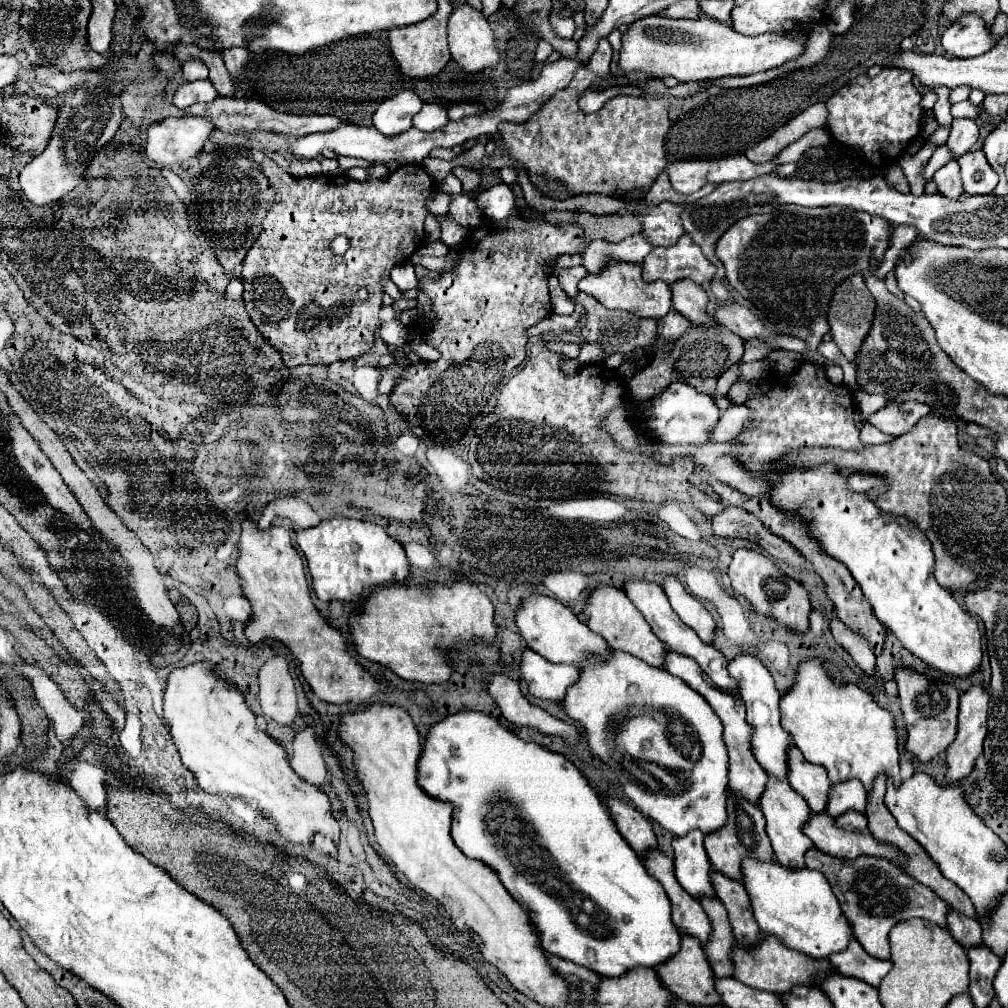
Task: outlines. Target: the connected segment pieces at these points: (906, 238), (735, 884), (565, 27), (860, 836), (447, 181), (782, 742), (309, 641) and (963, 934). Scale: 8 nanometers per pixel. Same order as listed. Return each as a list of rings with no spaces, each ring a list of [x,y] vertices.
[[[896,226],[894,228],[894,234],[892,234],[892,244],[888,248],[888,254],[884,256],[880,268],[876,270],[876,276],[880,280],[886,278],[886,274],[890,270],[894,270],[894,262],[898,260],[898,256],[902,254],[902,250],[916,238],[916,230],[914,228],[908,228],[908,226]]]
[[[712,872],[712,886],[716,890],[716,898],[724,904],[730,926],[734,926],[734,938],[740,946],[752,946],[760,940],[760,928],[752,916],[752,906],[744,886],[738,880],[722,876],[720,872]]]
[[[556,8],[556,10],[554,10],[550,22],[552,22],[552,26],[554,26],[554,30],[556,30],[558,36],[562,36],[562,38],[572,38],[572,34],[574,34],[574,30],[576,30],[576,24],[574,24],[572,18],[562,18],[562,16],[560,16],[560,10],[562,10],[562,8]]]
[[[826,812],[820,814],[810,814],[808,822],[804,824],[804,834],[814,842],[816,848],[820,848],[822,852],[830,854],[830,856],[840,856],[840,858],[848,858],[854,860],[858,856],[878,856],[878,858],[888,858],[900,864],[900,852],[896,852],[896,848],[884,848],[884,844],[876,844],[876,840],[872,840],[868,826],[866,826],[866,816],[862,812],[844,812],[838,818],[828,816]]]
[[[452,173],[449,174],[440,185],[441,191],[447,194],[460,194],[463,192],[461,181]]]
[[[740,654],[734,660],[728,662],[728,672],[730,676],[738,682],[738,694],[746,702],[746,722],[752,726],[752,752],[758,760],[758,764],[770,774],[780,780],[786,780],[788,766],[786,766],[786,750],[790,744],[790,734],[782,730],[780,726],[780,710],[778,710],[778,700],[780,692],[774,686],[774,678],[768,672],[768,668],[762,664],[758,656],[752,654]]]
[[[250,516],[242,522],[242,534],[238,540],[236,570],[242,580],[242,592],[252,606],[252,616],[246,622],[246,638],[250,644],[266,640],[282,642],[298,660],[302,676],[308,680],[312,692],[326,702],[356,702],[366,706],[372,694],[382,690],[382,682],[374,680],[344,646],[342,634],[328,626],[310,600],[308,580],[304,574],[304,562],[290,542],[286,528],[270,526],[260,530]]]
[[[948,910],[946,918],[946,930],[954,936],[956,942],[960,942],[964,948],[980,946],[982,944],[982,928],[976,918],[968,918],[956,910]]]

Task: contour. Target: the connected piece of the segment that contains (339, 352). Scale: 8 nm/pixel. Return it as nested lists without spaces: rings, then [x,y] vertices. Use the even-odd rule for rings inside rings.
[[[269,157],[260,166],[268,176],[268,182],[274,186],[276,198],[258,238],[242,262],[240,276],[244,282],[246,312],[256,328],[266,336],[268,344],[282,352],[288,368],[292,368],[292,364],[326,364],[362,356],[372,348],[374,332],[380,324],[378,312],[384,296],[382,278],[426,242],[424,218],[430,214],[426,200],[430,198],[436,182],[426,174],[422,164],[406,164],[384,180],[364,182],[352,180],[344,174],[296,178],[286,174]],[[340,234],[350,240],[350,246],[346,254],[336,256],[330,250],[330,242]],[[360,288],[368,290],[368,300],[358,302],[356,292]]]

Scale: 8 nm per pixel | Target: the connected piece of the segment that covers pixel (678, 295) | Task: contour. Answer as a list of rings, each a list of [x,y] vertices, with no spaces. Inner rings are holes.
[[[678,280],[670,284],[670,292],[676,312],[686,316],[694,324],[710,324],[712,318],[706,314],[708,294],[702,286],[692,280]]]

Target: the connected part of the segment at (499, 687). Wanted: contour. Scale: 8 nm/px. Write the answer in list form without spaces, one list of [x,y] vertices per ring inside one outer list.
[[[492,674],[488,678],[488,692],[500,706],[504,718],[516,726],[528,726],[528,728],[536,728],[544,734],[564,736],[570,742],[574,742],[580,736],[580,732],[572,724],[556,720],[542,708],[532,706],[522,696],[518,684],[512,678],[508,678],[506,674]]]

